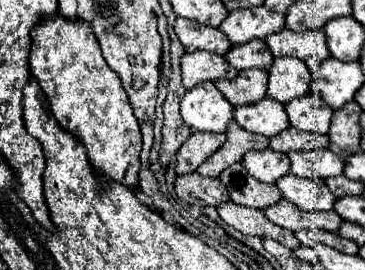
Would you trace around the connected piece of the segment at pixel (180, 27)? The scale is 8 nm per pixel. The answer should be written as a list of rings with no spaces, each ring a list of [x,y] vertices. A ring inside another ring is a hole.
[[[177,17],[175,21],[175,33],[179,41],[183,43],[185,51],[197,51],[205,49],[217,55],[225,55],[231,49],[231,43],[227,41],[227,35],[215,27],[199,25],[193,19]]]

